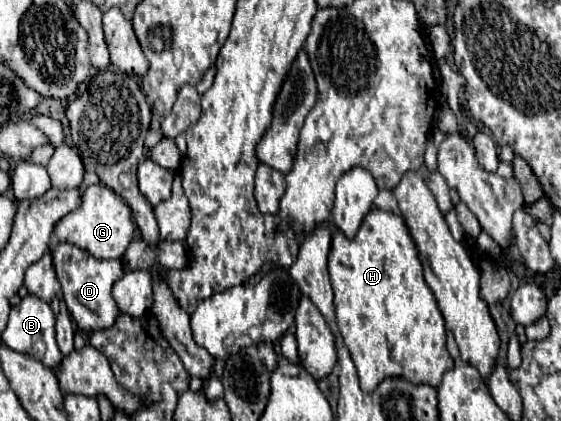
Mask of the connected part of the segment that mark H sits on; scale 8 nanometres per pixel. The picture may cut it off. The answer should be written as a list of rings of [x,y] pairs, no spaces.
[[[372,209],[364,217],[354,239],[346,239],[342,231],[334,231],[332,249],[328,257],[328,271],[334,289],[338,331],[358,369],[360,387],[364,389],[364,393],[372,393],[372,389],[376,389],[376,385],[384,377],[404,377],[414,385],[440,385],[442,375],[454,367],[454,359],[446,349],[444,317],[438,309],[434,293],[424,281],[418,249],[406,227],[406,221],[400,215]]]

